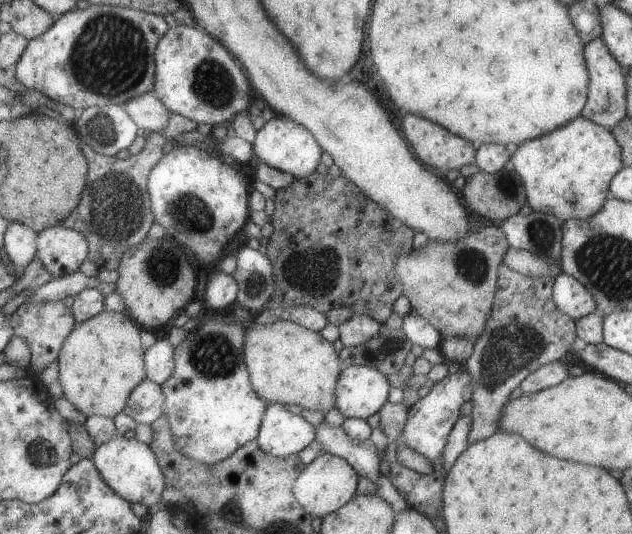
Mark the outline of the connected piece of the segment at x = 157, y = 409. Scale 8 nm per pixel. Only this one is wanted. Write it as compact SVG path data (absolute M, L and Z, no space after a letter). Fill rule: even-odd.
M146 379L131 392L122 412L131 416L138 424L151 425L164 414L164 402L162 386Z

